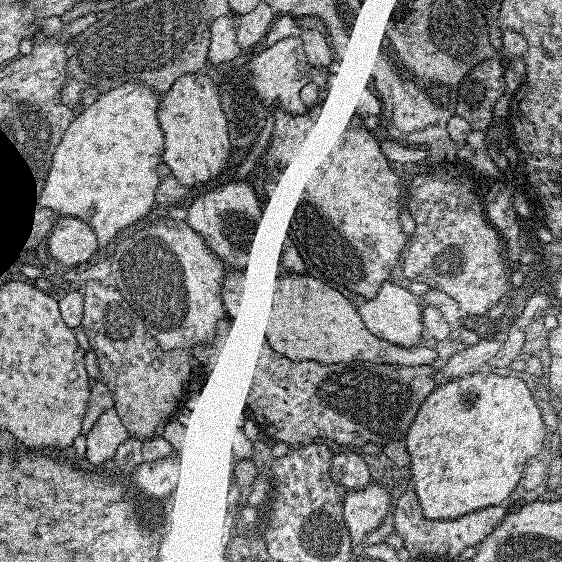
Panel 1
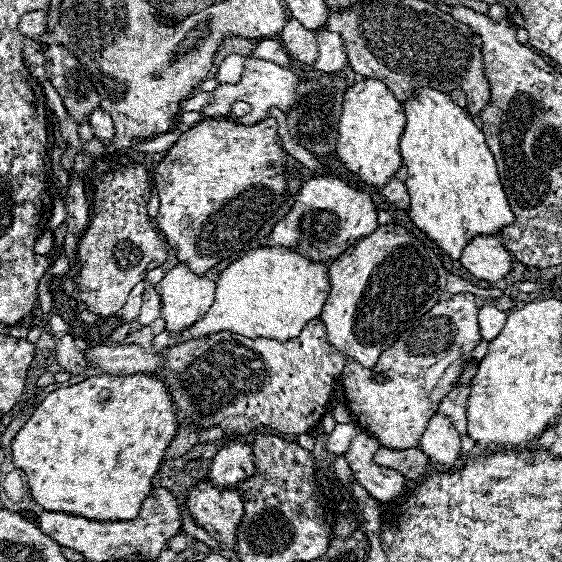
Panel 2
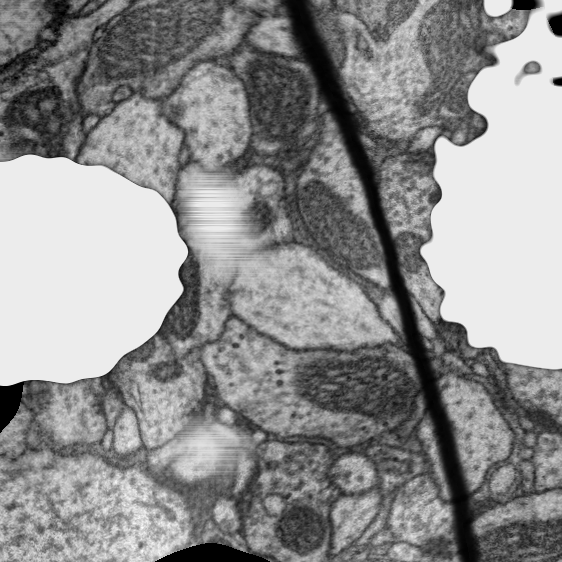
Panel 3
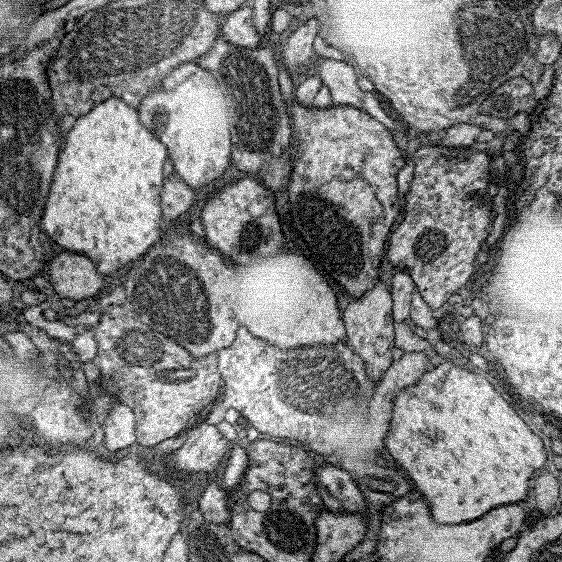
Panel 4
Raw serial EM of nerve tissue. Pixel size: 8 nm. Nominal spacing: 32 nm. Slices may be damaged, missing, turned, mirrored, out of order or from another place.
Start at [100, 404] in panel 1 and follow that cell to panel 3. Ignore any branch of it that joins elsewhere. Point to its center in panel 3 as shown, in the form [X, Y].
[112, 404]

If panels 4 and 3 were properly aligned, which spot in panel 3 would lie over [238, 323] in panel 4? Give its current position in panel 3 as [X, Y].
[227, 313]

